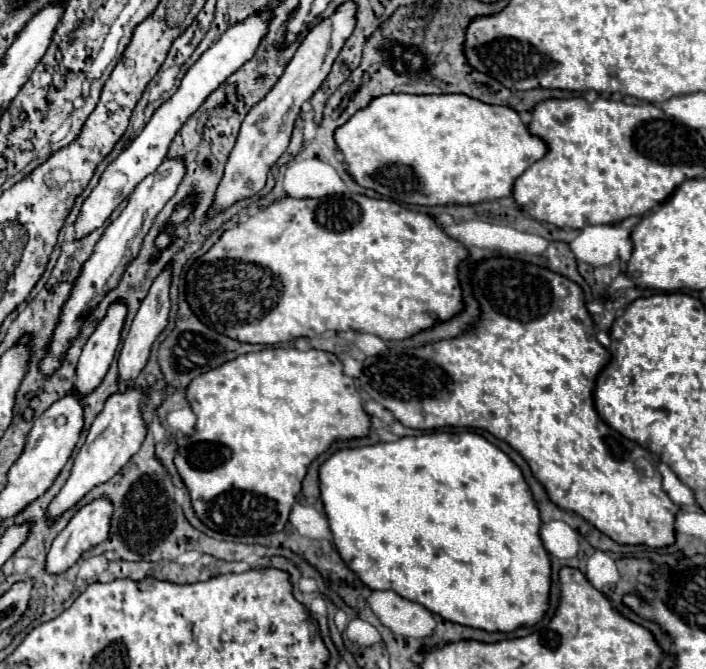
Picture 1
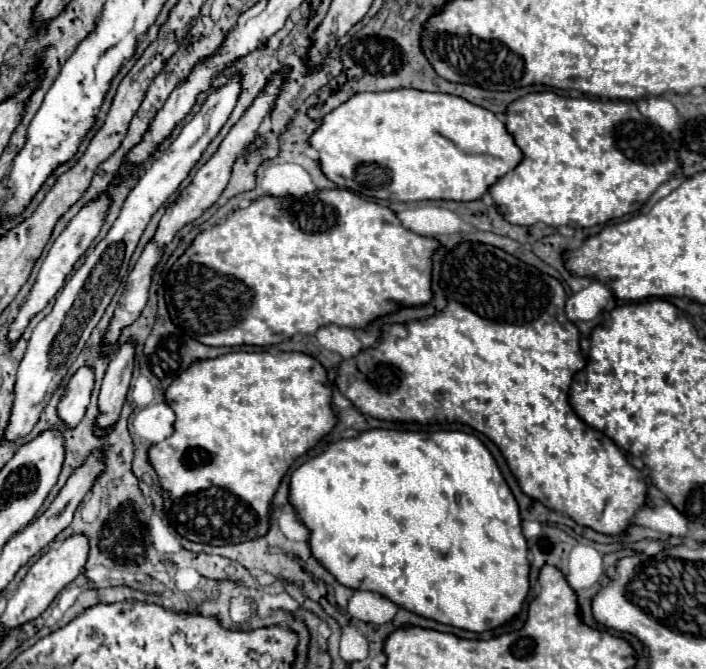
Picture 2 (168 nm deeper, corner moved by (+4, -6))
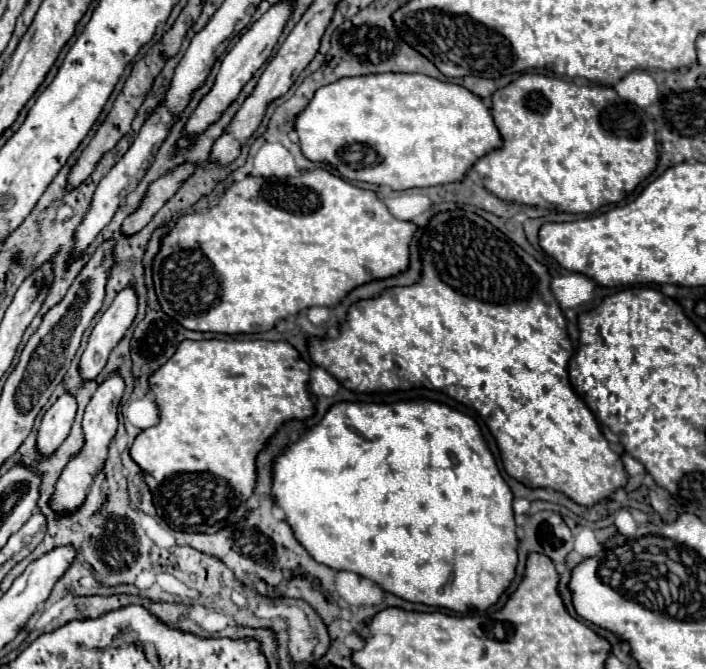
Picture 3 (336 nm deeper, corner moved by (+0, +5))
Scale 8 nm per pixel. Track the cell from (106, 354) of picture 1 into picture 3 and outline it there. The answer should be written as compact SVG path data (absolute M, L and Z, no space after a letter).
M68 393L60 395L60 399L44 413L36 433L36 447L42 459L50 457L68 437L74 415L76 415L76 401Z

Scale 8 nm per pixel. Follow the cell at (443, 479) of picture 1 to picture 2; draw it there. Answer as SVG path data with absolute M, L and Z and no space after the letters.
M368 430L362 432L358 438L338 440L326 452L308 460L292 474L290 502L296 506L298 516L302 518L304 526L308 526L310 530L308 544L312 548L312 554L320 560L320 564L324 564L324 568L328 568L328 572L332 572L332 576L342 586L348 586L352 590L378 592L414 614L470 632L486 632L500 626L508 626L522 612L522 604L530 590L530 560L528 560L528 544L522 534L520 508L496 460L474 434L452 432L452 430L440 430L440 432Z

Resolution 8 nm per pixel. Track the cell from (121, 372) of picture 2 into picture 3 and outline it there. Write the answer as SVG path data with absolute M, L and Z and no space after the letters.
M110 375L94 393L94 397L90 399L86 411L84 411L84 419L82 419L82 431L84 431L84 445L82 449L70 457L68 465L64 467L62 475L58 477L56 485L54 485L54 493L48 499L50 509L56 513L56 517L66 517L72 515L78 507L82 507L82 503L86 501L86 491L92 485L94 477L104 469L104 461L108 455L108 445L116 433L118 427L118 403L122 399L124 393L124 381L120 375Z

